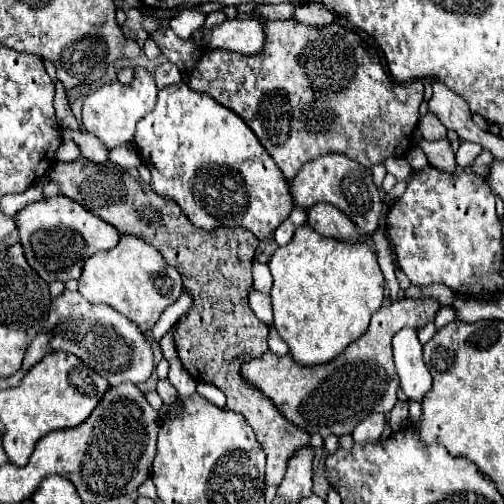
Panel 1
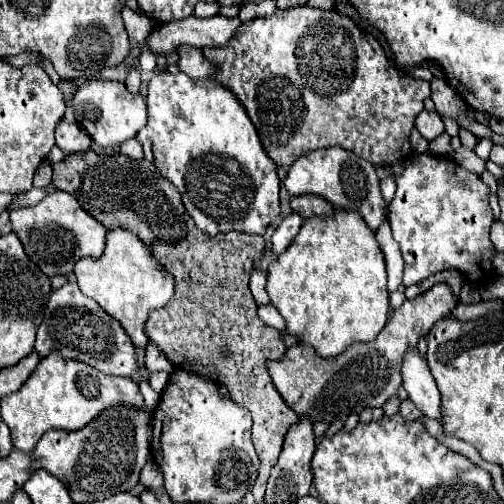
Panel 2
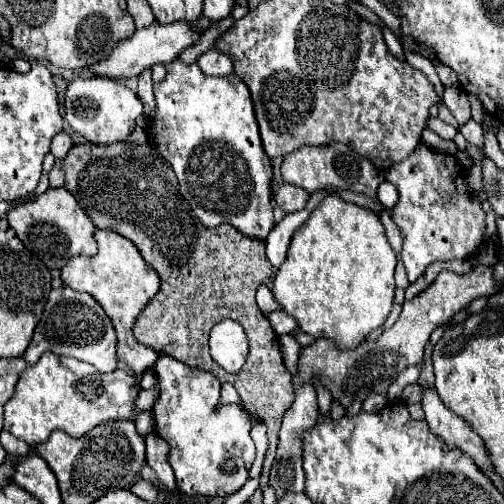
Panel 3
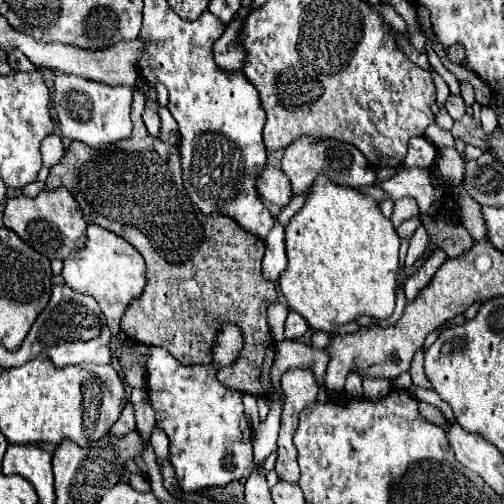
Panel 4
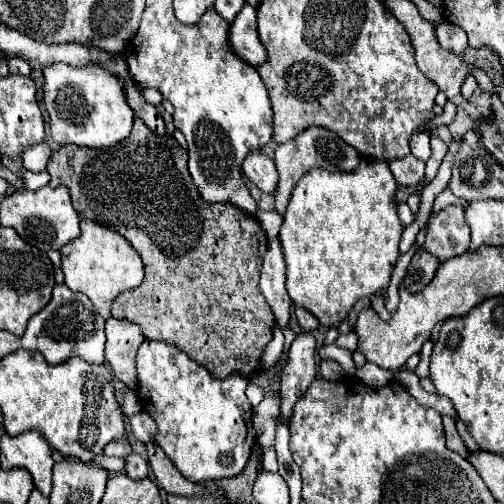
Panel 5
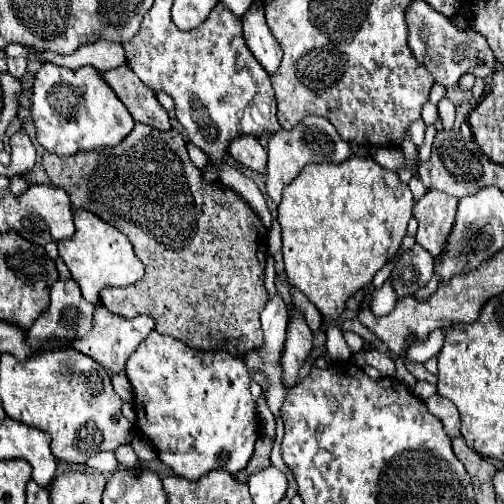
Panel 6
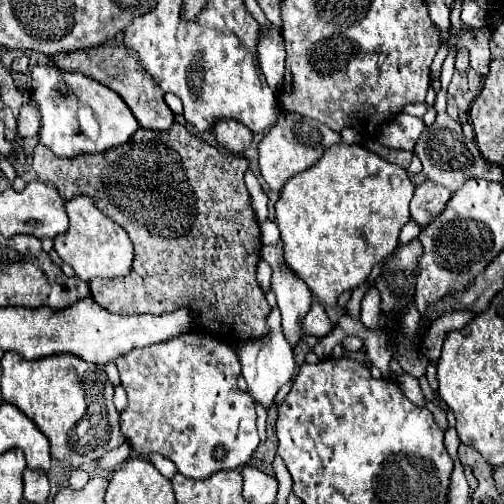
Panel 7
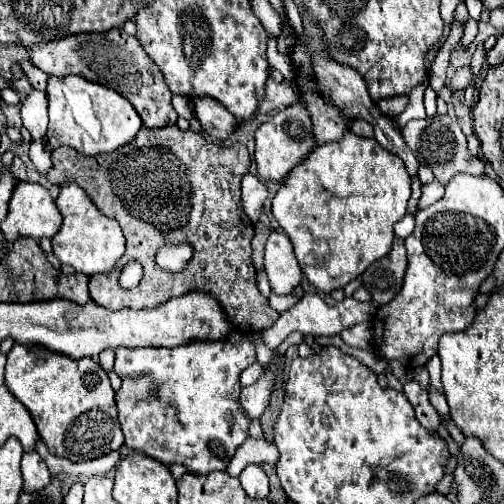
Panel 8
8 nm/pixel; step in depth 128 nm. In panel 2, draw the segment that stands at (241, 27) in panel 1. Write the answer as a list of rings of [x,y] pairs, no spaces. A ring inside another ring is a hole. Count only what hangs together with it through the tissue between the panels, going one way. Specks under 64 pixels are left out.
[[[188,16],[178,22],[168,22],[160,26],[150,38],[148,46],[154,54],[170,54],[174,52],[180,44],[196,46],[196,48],[222,48],[226,46],[234,36],[240,26],[240,18],[224,18],[224,16],[212,16],[212,18],[194,18]]]

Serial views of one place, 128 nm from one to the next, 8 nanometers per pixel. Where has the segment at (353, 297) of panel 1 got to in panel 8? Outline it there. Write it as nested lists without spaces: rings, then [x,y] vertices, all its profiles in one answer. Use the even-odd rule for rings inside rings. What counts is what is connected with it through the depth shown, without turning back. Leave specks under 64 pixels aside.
[[[346,132],[340,142],[326,142],[314,148],[312,154],[284,178],[272,200],[272,214],[280,228],[288,234],[296,260],[310,284],[316,290],[330,294],[358,278],[368,264],[388,256],[396,238],[394,224],[404,218],[410,192],[410,176],[396,154],[380,148],[376,140]]]

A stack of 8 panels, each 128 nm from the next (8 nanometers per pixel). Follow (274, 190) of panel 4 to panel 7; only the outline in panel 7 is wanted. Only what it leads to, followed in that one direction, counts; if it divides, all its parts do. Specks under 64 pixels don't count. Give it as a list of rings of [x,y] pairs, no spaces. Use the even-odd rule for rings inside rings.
[[[222,120],[220,124],[216,124],[214,136],[222,148],[226,148],[232,154],[240,154],[240,156],[252,144],[252,132],[240,126],[238,122],[230,122],[230,120]]]

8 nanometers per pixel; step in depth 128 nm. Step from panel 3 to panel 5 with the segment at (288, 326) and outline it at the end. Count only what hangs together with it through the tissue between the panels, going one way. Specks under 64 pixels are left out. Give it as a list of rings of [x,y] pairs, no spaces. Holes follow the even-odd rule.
[[[294,308],[294,316],[296,316],[296,324],[300,326],[302,332],[312,332],[314,328],[318,328],[318,320],[304,308]]]

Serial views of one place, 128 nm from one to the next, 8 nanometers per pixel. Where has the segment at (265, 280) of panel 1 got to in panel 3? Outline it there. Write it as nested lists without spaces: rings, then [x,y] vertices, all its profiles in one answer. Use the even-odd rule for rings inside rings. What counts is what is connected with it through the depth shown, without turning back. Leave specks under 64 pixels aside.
[[[260,286],[258,292],[256,292],[256,302],[258,302],[258,308],[268,314],[268,312],[274,312],[274,310],[280,310],[280,304],[276,304],[272,292],[268,286]]]

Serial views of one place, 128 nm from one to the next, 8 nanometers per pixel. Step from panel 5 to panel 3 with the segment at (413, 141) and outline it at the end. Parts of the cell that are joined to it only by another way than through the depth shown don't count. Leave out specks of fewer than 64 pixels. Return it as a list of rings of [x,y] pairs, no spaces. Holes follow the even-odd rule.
[[[418,144],[412,156],[394,164],[386,180],[398,188],[400,200],[392,208],[392,220],[402,232],[400,260],[406,266],[408,280],[416,282],[432,262],[468,258],[482,246],[486,230],[486,212],[476,200],[466,180],[466,170],[452,154],[442,154],[426,144]]]

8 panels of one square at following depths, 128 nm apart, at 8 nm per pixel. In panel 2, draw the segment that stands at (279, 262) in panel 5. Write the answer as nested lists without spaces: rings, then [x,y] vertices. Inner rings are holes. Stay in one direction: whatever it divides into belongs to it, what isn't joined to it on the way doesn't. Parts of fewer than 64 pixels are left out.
[[[292,212],[290,216],[286,216],[282,220],[282,224],[278,226],[278,230],[272,236],[272,250],[274,250],[274,254],[282,254],[288,248],[292,238],[298,234],[300,226],[302,226],[302,218],[296,212]]]

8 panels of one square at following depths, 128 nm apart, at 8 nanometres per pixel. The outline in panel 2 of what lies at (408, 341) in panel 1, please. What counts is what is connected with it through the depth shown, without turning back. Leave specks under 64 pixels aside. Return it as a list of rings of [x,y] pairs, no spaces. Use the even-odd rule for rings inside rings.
[[[408,348],[402,358],[402,386],[424,416],[440,420],[440,392],[418,348]]]

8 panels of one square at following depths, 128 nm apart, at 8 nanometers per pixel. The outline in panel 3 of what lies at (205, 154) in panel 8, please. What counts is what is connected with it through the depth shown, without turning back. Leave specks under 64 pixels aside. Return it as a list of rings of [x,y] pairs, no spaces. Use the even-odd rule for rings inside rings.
[[[78,144],[66,158],[54,162],[50,186],[66,188],[86,210],[96,228],[106,228],[132,240],[144,260],[158,272],[160,292],[138,316],[134,334],[144,346],[158,354],[168,354],[186,366],[208,370],[220,382],[230,382],[238,390],[246,410],[268,428],[268,450],[264,454],[258,486],[266,490],[268,474],[276,458],[282,416],[294,400],[292,374],[284,364],[278,334],[254,300],[256,288],[266,284],[272,276],[272,264],[268,264],[266,258],[266,242],[244,236],[230,224],[208,230],[196,222],[194,212],[178,194],[178,182],[170,164],[156,154],[156,150],[152,152],[150,144]],[[92,170],[98,172],[96,178],[90,176]],[[142,176],[146,176],[144,190],[140,190]],[[226,318],[236,320],[244,328],[250,344],[248,358],[236,374],[226,372],[208,354],[210,330]]]

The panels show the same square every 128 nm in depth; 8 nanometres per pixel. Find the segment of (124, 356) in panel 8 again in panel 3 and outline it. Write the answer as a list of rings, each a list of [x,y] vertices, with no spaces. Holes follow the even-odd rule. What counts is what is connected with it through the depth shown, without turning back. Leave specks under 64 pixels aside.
[[[160,354],[156,362],[156,378],[160,384],[160,398],[152,408],[156,422],[154,432],[170,446],[168,464],[174,470],[178,490],[186,496],[210,496],[210,498],[214,496],[224,498],[240,490],[248,480],[248,470],[256,456],[254,440],[250,436],[252,428],[250,414],[238,404],[224,404],[220,400],[220,382],[210,372],[190,368],[178,360],[172,360],[170,356]]]

